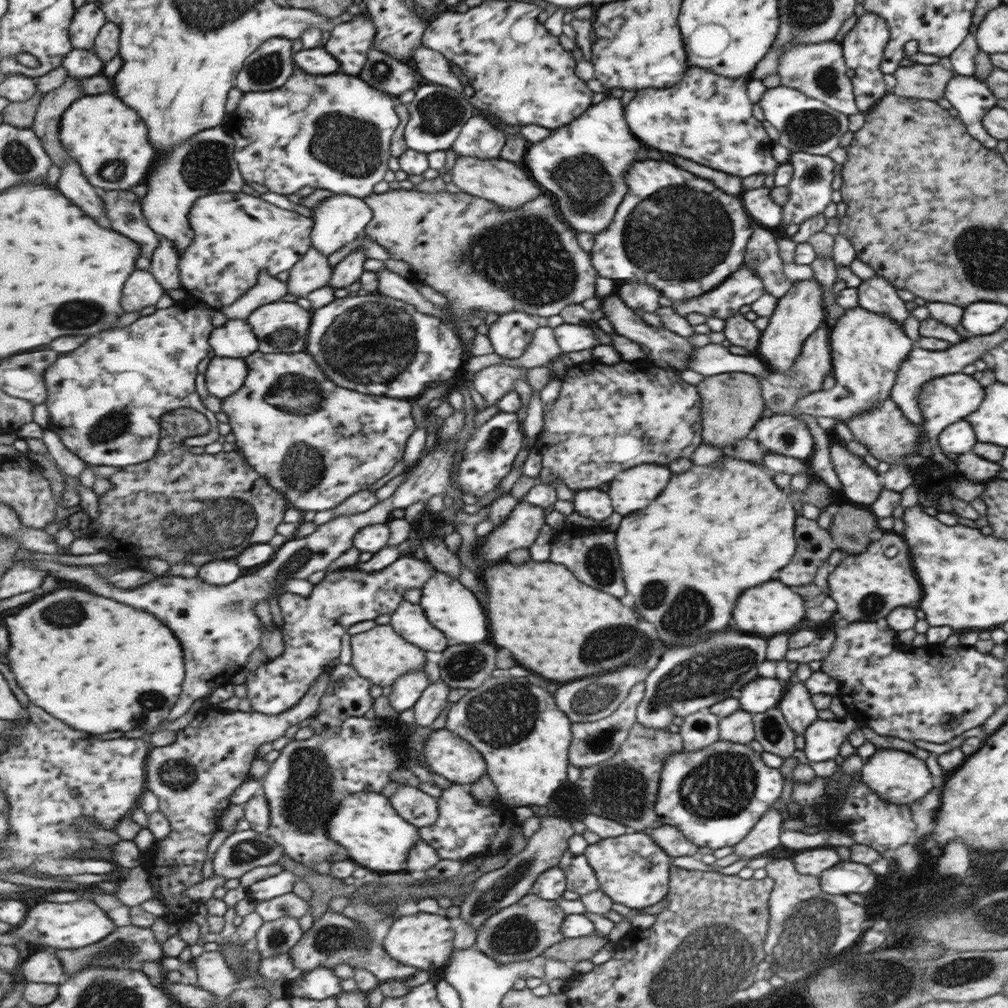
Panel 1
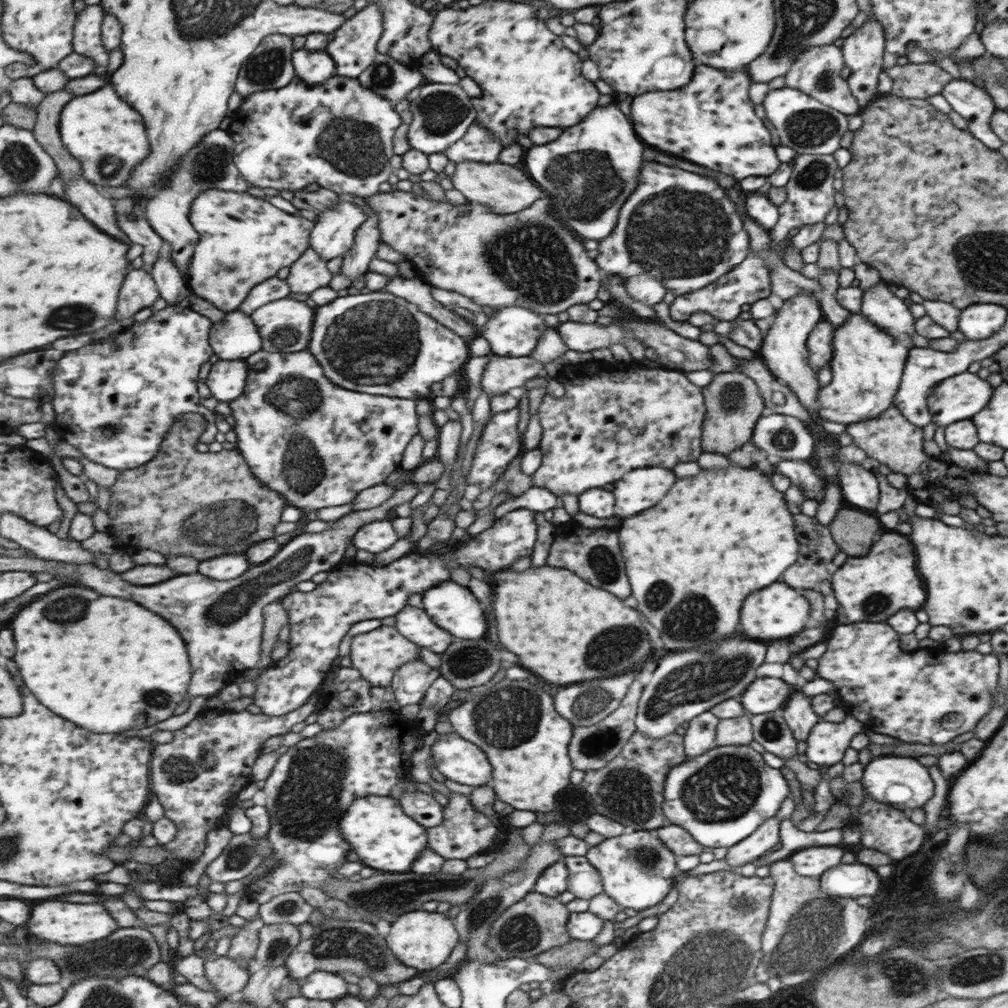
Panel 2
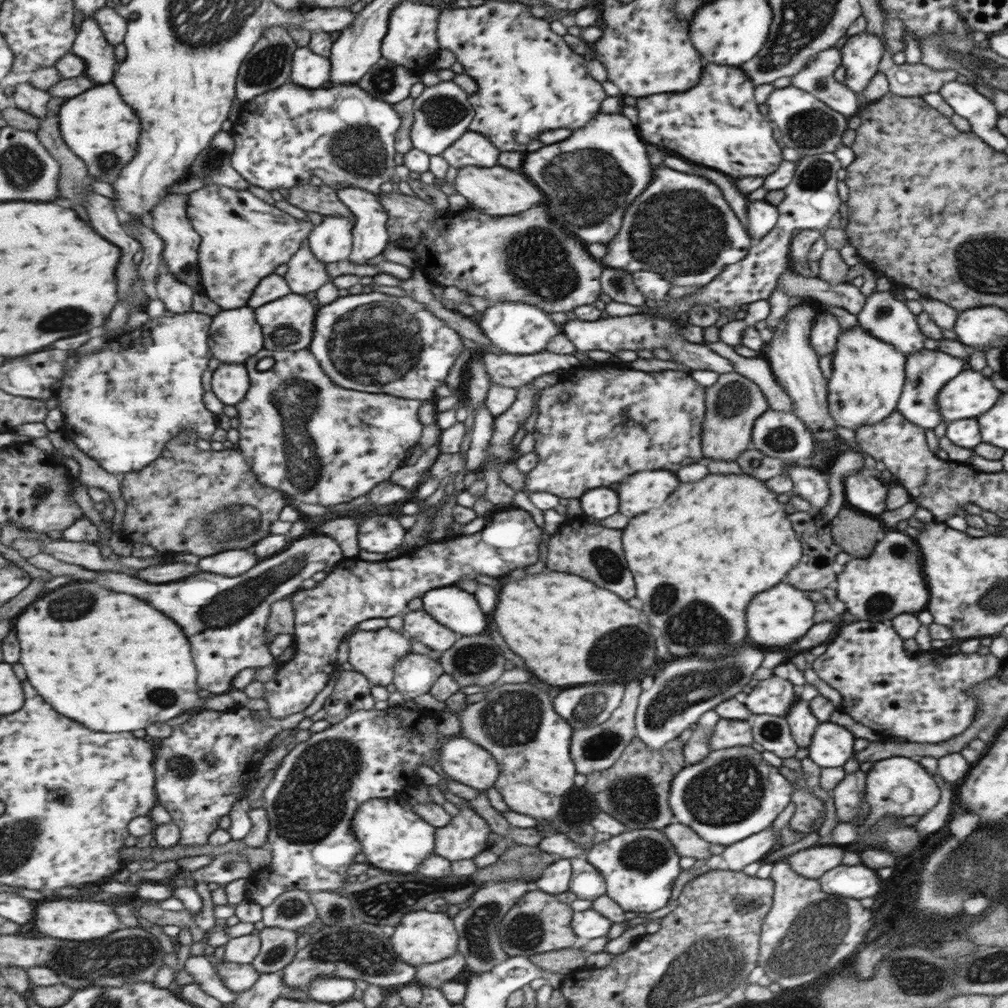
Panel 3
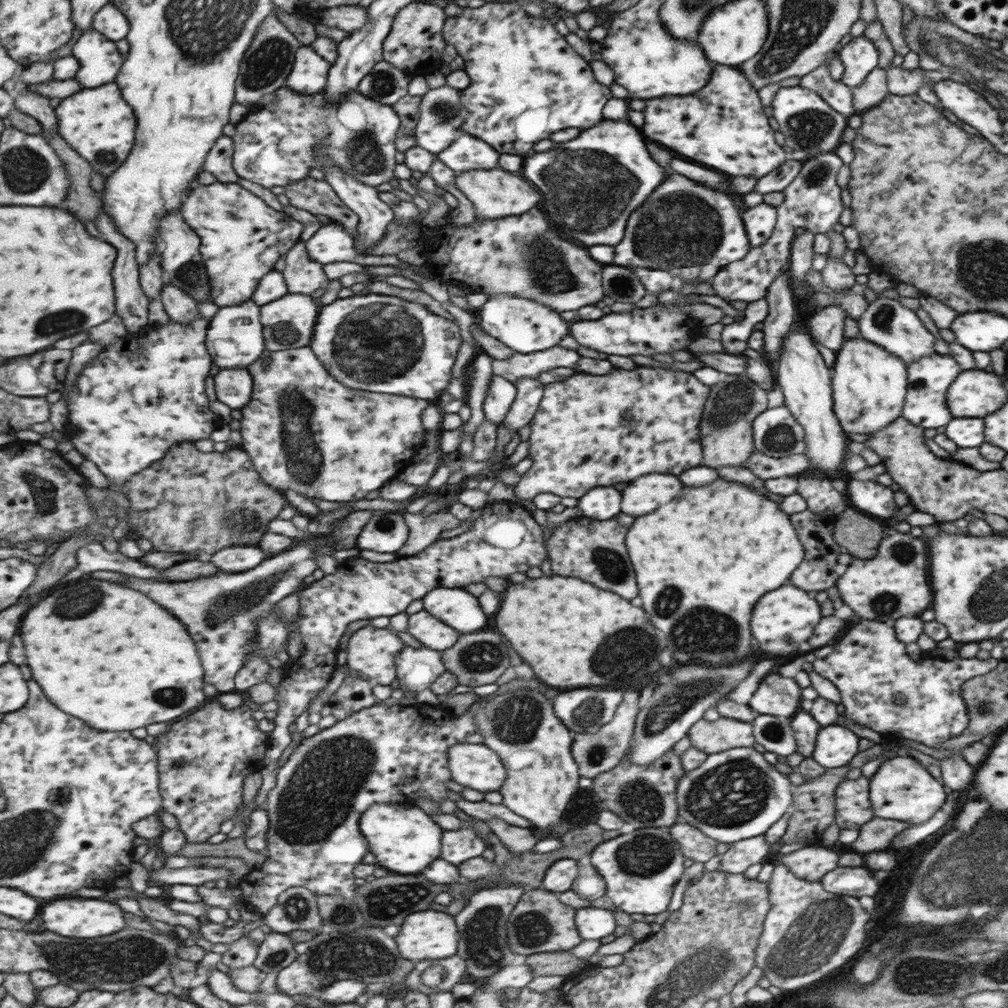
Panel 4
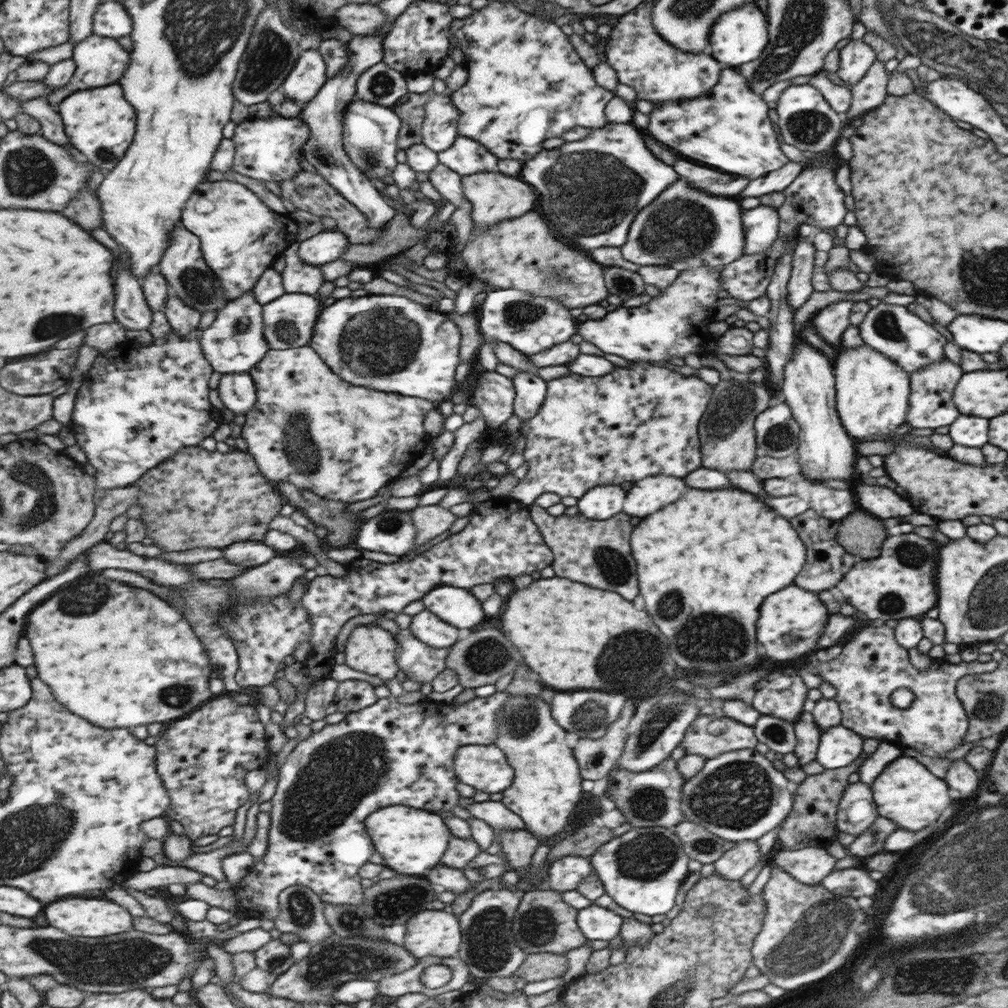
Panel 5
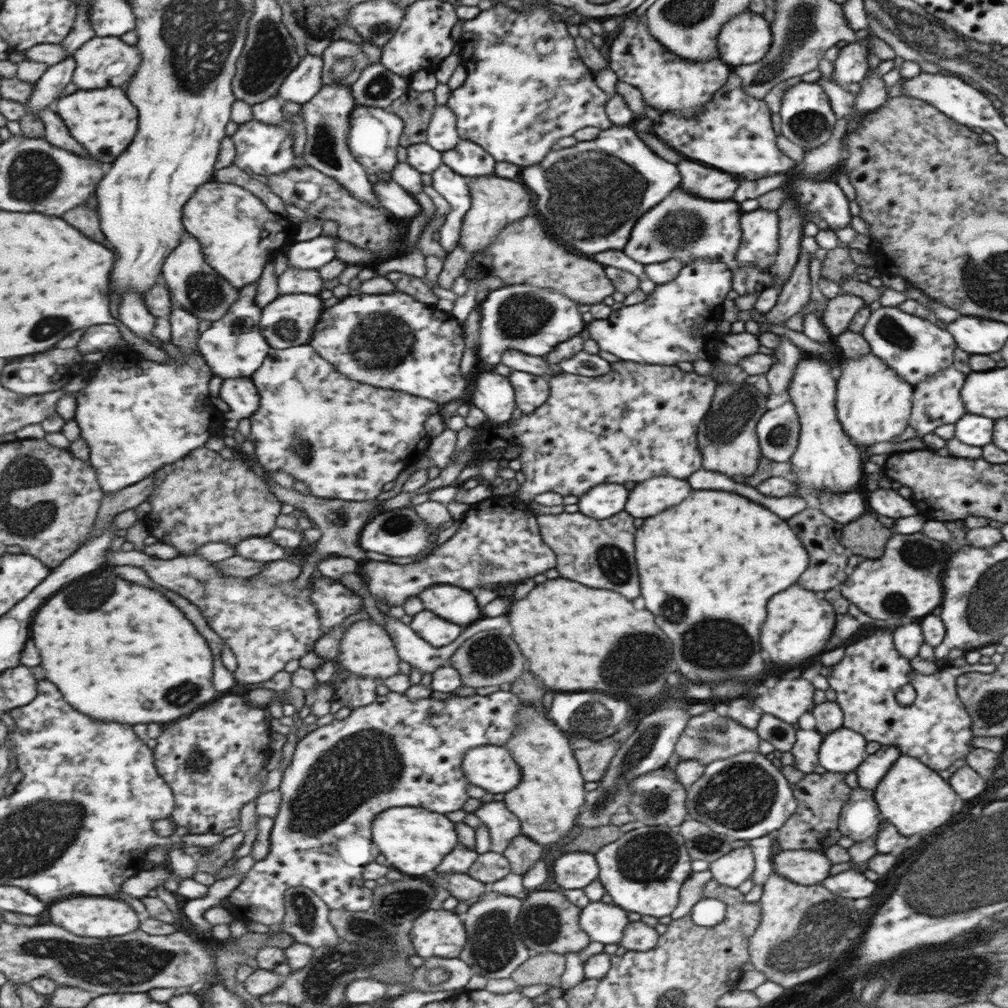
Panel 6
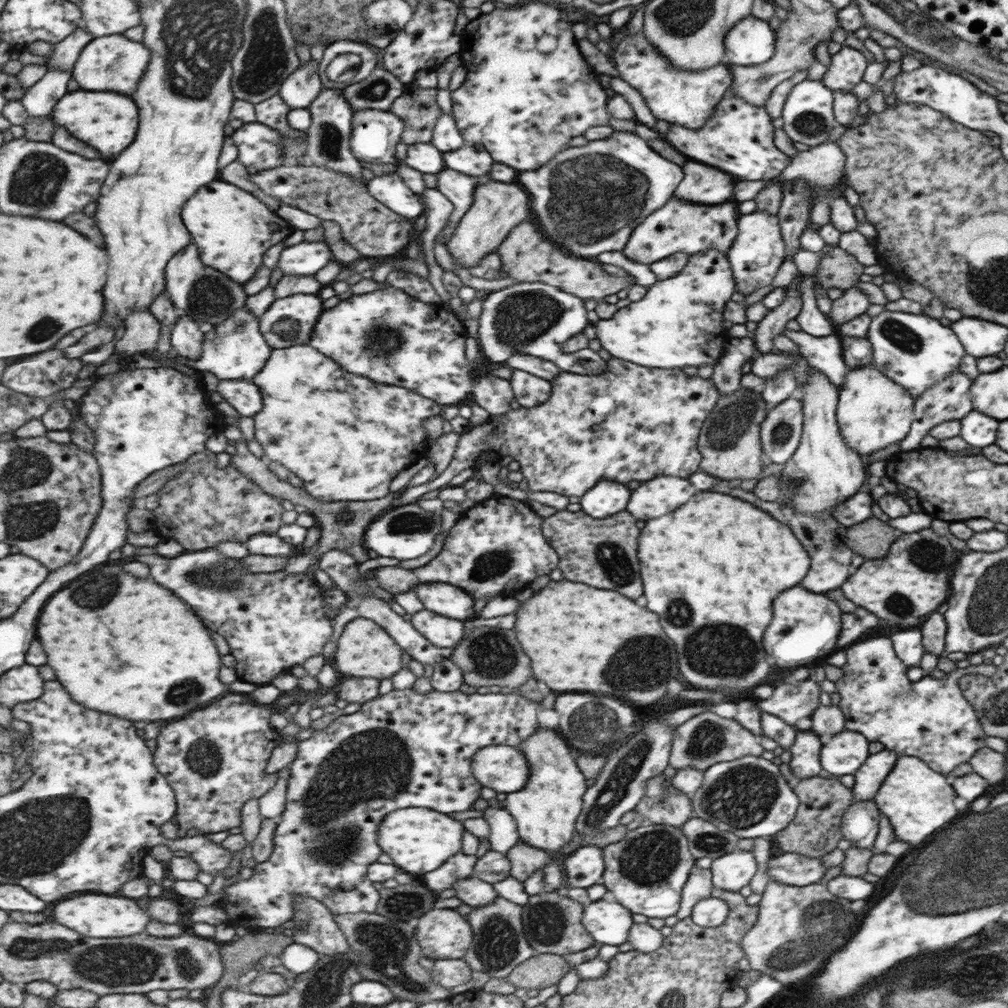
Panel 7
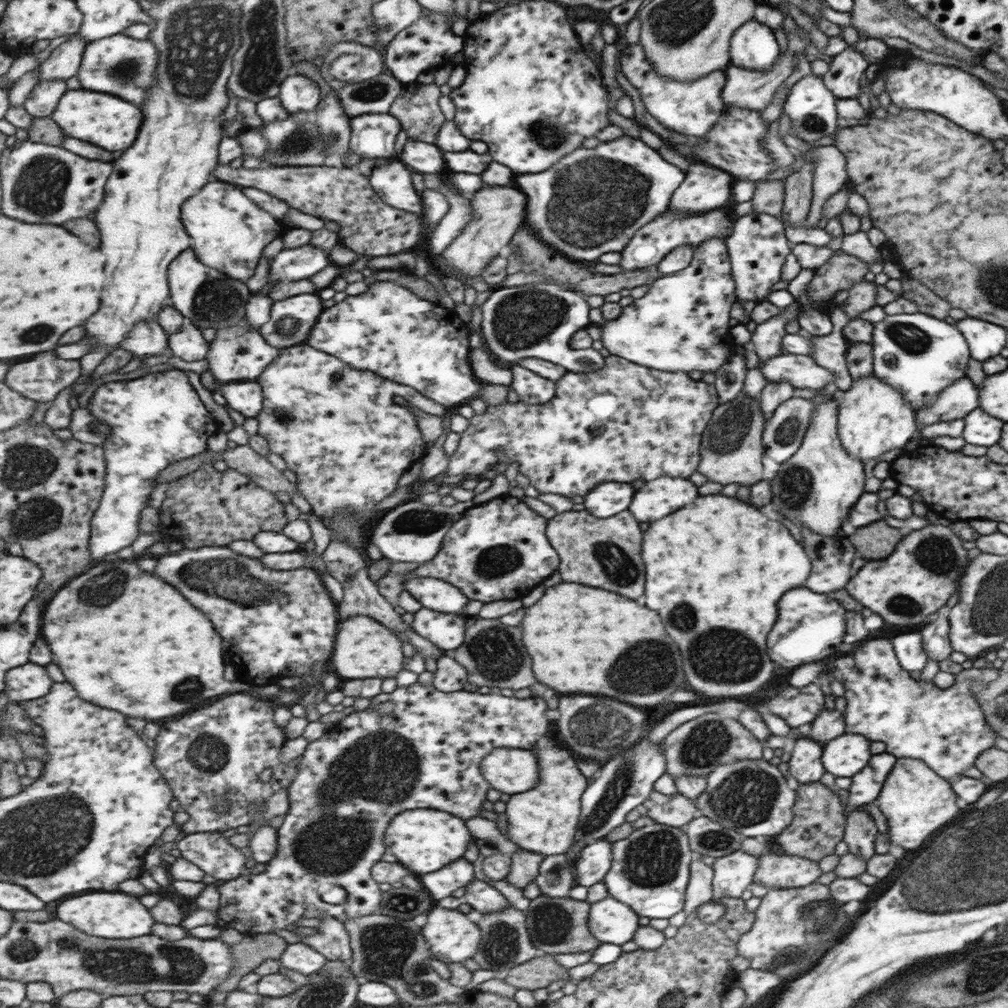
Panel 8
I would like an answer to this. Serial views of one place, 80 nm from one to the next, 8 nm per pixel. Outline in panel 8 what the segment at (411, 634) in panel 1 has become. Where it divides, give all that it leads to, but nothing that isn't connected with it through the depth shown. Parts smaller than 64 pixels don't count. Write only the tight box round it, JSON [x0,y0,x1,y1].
[412,607,466,653]

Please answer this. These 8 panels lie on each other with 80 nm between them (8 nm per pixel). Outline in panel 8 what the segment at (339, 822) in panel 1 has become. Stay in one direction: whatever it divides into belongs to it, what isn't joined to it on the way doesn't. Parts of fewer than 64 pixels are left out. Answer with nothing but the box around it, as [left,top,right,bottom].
[387,810,474,874]

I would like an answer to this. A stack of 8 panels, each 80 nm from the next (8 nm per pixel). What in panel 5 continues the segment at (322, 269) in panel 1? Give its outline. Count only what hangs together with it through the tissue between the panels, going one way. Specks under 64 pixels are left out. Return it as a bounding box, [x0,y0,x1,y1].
[283,242,325,294]

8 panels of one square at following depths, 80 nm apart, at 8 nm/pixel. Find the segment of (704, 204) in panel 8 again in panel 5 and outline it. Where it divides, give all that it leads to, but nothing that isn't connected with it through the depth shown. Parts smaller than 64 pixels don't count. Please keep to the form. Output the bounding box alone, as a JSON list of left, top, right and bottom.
[673,160,748,196]

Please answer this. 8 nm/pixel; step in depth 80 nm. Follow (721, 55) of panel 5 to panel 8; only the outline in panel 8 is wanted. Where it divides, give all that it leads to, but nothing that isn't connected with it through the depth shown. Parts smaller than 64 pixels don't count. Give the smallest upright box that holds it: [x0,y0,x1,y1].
[730,22,779,71]

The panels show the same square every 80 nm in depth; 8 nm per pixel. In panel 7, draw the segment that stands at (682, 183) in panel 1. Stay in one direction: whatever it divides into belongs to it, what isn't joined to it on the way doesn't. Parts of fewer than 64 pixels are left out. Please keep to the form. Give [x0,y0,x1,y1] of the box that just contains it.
[620,196,739,266]

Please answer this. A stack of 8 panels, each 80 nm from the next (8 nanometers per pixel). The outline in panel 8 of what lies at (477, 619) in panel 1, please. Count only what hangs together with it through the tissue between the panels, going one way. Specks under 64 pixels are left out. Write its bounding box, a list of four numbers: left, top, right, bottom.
[403,578,467,614]

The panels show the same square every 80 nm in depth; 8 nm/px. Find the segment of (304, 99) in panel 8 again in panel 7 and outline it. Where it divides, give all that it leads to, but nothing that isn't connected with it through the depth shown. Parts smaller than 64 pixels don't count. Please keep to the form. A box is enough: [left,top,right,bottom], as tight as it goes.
[279,59,325,109]

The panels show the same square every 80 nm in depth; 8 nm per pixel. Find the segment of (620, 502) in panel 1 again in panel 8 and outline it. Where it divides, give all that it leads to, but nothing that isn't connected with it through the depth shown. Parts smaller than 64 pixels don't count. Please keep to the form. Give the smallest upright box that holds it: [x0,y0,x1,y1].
[631,478,697,522]

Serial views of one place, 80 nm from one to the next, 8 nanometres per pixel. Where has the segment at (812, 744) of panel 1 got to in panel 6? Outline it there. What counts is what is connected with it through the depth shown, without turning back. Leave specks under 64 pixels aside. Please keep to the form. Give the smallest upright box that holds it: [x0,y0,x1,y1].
[818,726,865,772]

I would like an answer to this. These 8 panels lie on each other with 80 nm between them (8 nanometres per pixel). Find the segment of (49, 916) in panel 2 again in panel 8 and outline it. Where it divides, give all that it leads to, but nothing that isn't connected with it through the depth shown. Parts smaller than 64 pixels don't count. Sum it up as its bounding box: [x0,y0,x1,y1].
[59,892,154,939]

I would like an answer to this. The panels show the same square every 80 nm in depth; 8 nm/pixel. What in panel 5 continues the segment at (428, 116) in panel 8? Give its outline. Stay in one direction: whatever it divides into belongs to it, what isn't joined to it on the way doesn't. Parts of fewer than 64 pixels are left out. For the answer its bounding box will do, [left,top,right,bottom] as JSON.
[392,91,432,151]

